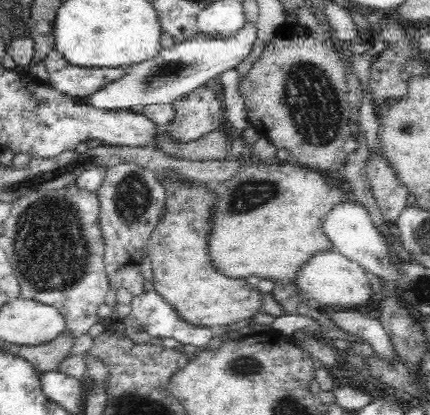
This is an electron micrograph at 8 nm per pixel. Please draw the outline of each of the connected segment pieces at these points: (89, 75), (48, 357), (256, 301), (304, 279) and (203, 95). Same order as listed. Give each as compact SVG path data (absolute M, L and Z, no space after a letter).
M54 47L45 56L50 86L66 96L85 97L92 95L105 84L120 80L127 74L124 67L80 68L66 62Z
M68 331L62 332L61 336L58 336L50 343L38 344L36 346L18 346L10 344L6 346L6 350L10 354L16 356L22 356L22 358L28 360L34 370L45 373L58 371L58 366L62 364L62 361L70 356L75 346L76 338L71 336Z
M157 177L157 183L161 185L165 192L165 203L163 206L163 213L157 222L154 232L152 232L151 237L149 238L148 244L146 245L146 252L148 260L152 263L152 269L154 271L154 280L153 284L156 288L156 293L159 296L162 296L163 300L166 300L166 303L170 304L175 311L179 313L179 316L184 319L187 323L192 324L193 326L204 326L210 328L213 326L226 326L226 324L232 324L232 322L238 322L238 320L244 320L246 318L252 318L255 314L263 312L262 300L260 300L260 291L257 287L251 286L243 278L229 278L225 276L222 272L219 272L218 269L214 267L214 264L211 262L210 251L207 250L208 240L206 238L210 236L211 228L211 217L214 216L214 204L215 204L215 194L212 189L210 189L209 183L202 181L188 181L184 177L174 178L174 177Z
M338 250L316 252L307 264L299 269L295 283L299 285L299 291L303 292L304 299L315 299L322 306L359 307L370 302L374 295L365 270Z
M201 86L174 102L176 118L164 126L167 138L178 143L196 141L214 129L223 128L222 104L208 87Z

